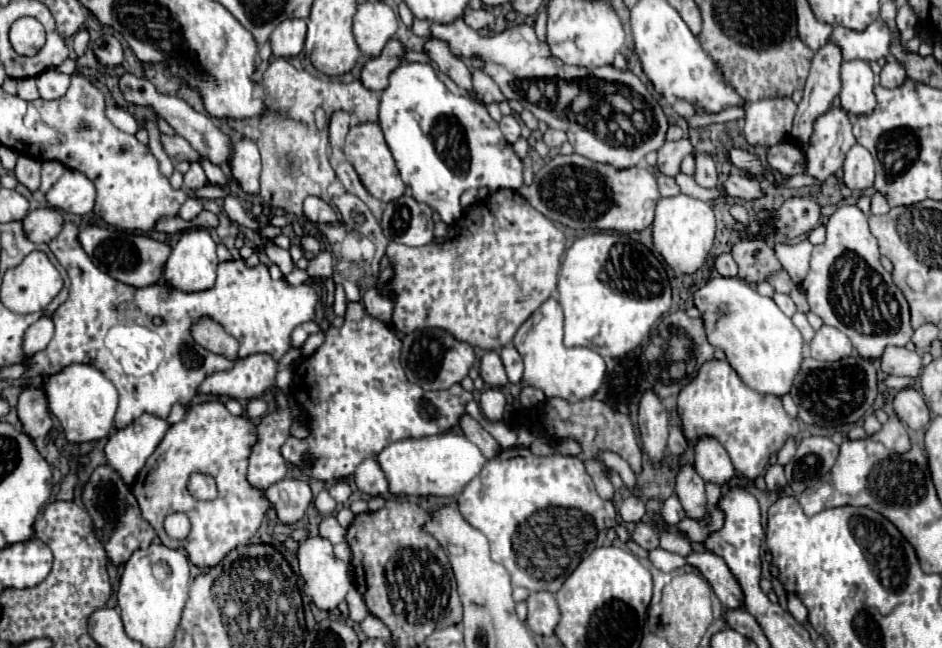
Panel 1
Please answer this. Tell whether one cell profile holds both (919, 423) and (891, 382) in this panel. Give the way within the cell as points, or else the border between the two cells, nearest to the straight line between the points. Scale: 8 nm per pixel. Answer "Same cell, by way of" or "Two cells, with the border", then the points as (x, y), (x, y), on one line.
Two cells, with the border (897, 392), (900, 389), (905, 389), (906, 387), (916, 386)

